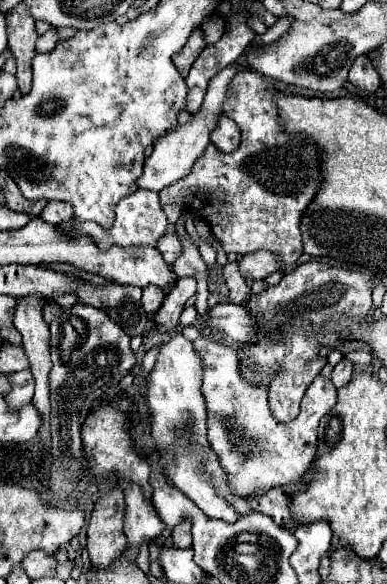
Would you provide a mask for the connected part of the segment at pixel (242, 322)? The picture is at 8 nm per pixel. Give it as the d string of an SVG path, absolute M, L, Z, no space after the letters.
M217 303L207 311L207 317L211 327L229 335L239 345L251 343L259 325L243 305L233 303Z

